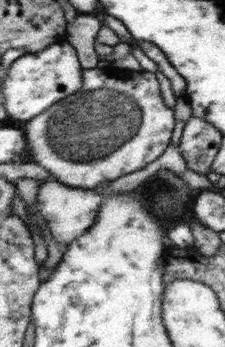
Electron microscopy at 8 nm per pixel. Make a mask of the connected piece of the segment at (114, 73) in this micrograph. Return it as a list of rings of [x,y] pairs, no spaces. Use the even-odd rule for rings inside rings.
[[[114,65],[83,69],[79,93],[71,93],[32,119],[35,121],[20,125],[27,140],[29,160],[49,170],[57,181],[67,186],[89,190],[97,189],[103,181],[115,181],[125,174],[138,172],[155,161],[169,146],[176,121],[174,110],[163,102],[155,73],[125,70]]]

